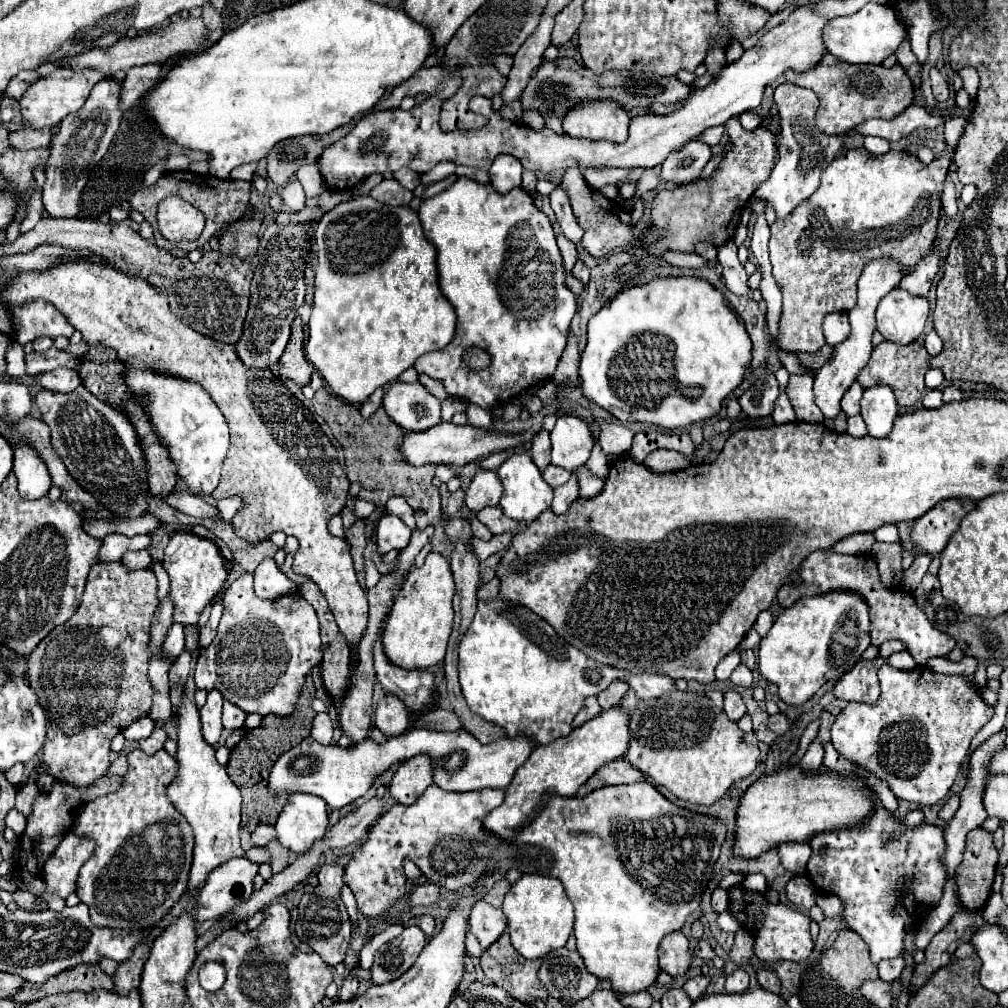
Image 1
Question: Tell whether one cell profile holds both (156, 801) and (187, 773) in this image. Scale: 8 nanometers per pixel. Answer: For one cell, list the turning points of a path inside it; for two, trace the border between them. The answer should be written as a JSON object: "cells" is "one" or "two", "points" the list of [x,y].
{"cells":"two","points":[[177,758],[178,774],[174,782],[169,786],[167,794],[173,801],[174,807],[181,811],[182,815],[190,822],[194,830],[195,840]]}

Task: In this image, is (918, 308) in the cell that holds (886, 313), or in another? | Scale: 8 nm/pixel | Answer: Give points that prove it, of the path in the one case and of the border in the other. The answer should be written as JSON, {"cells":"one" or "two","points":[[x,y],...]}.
{"cells":"one","points":[[897,316]]}

